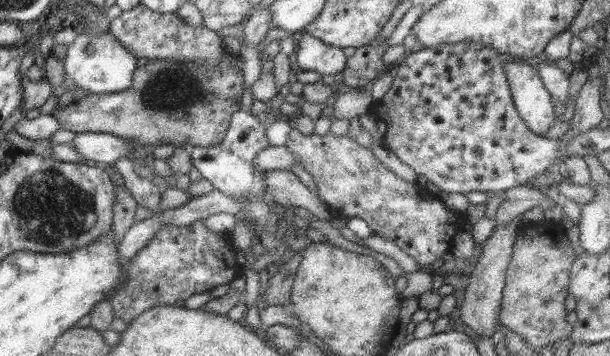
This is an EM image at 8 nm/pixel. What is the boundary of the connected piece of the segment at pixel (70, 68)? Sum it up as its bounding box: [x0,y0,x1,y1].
[63,30,137,95]

